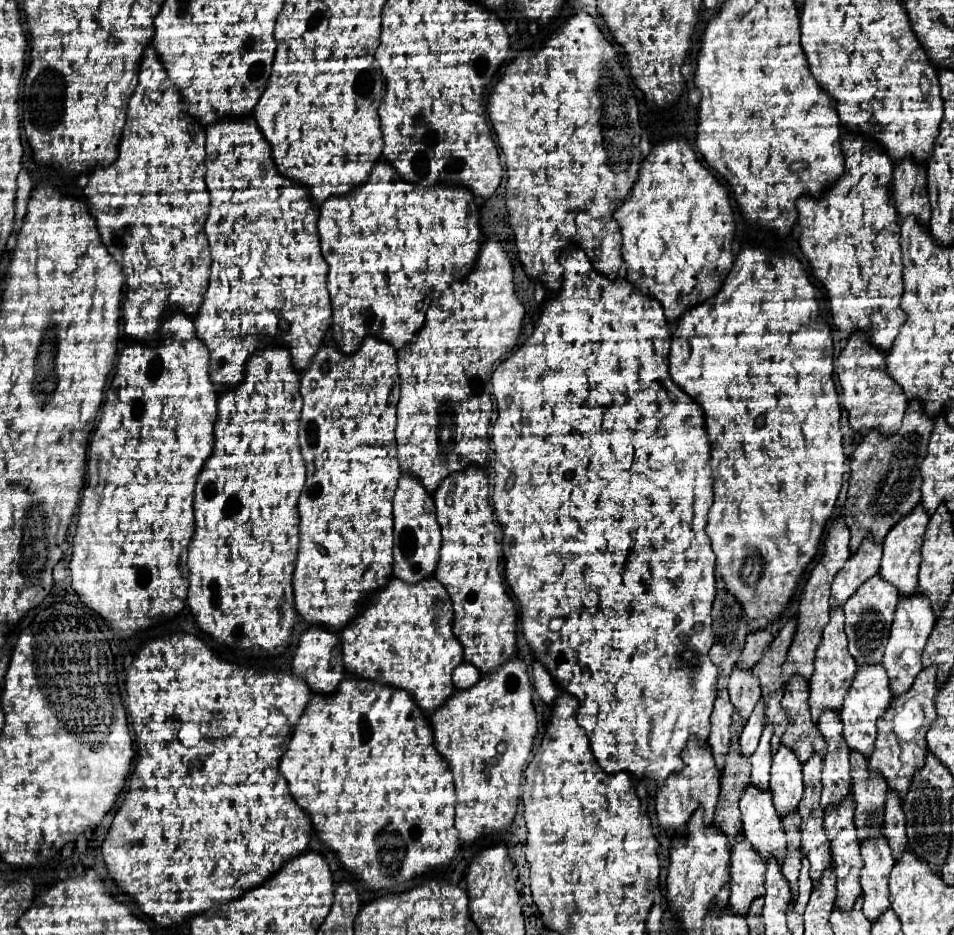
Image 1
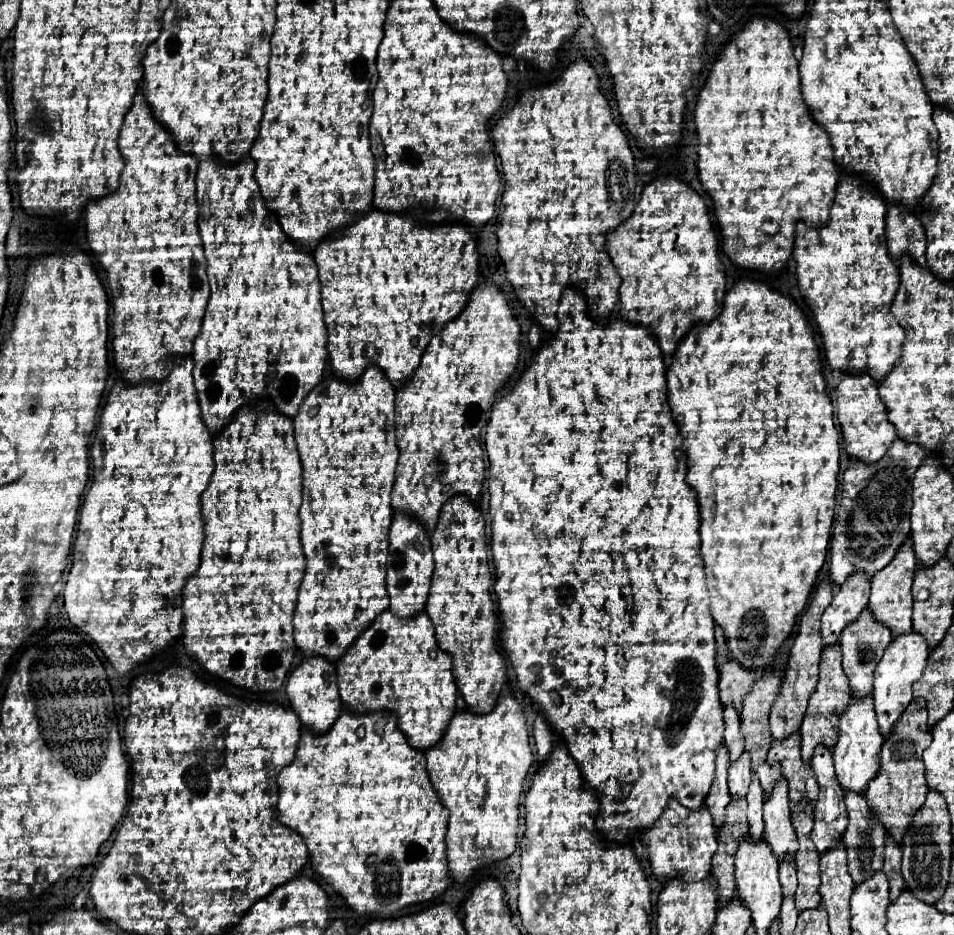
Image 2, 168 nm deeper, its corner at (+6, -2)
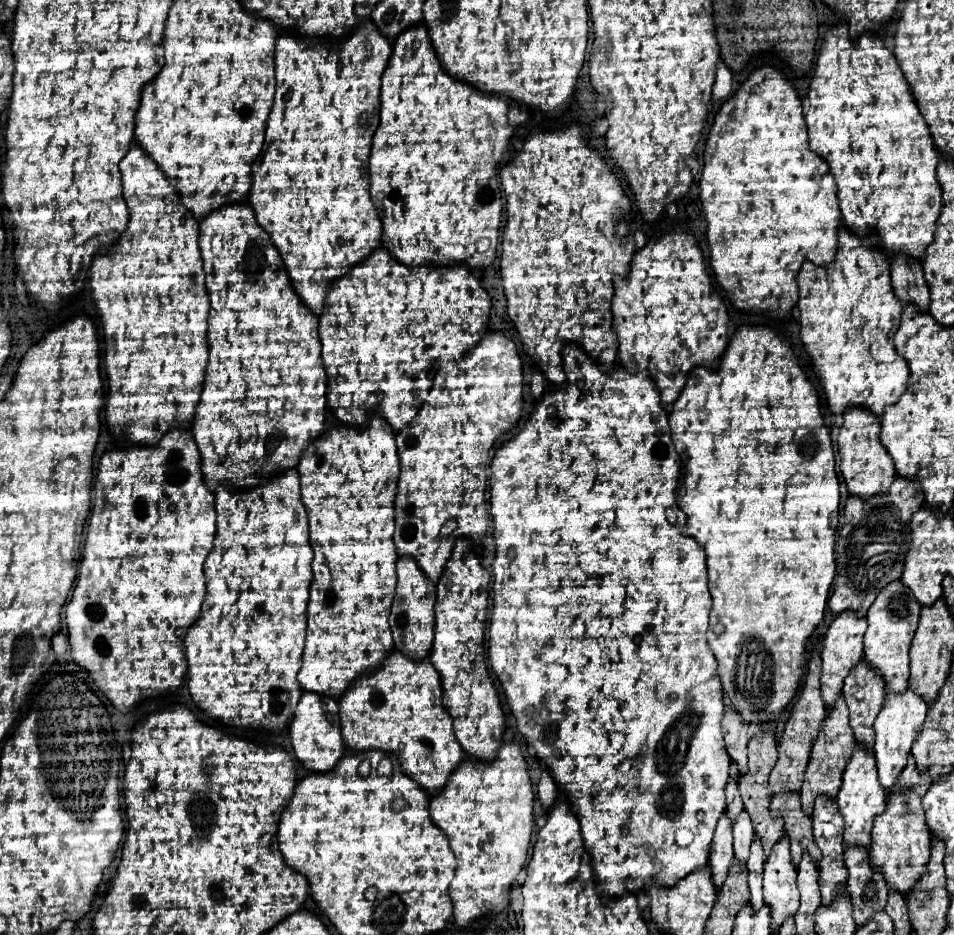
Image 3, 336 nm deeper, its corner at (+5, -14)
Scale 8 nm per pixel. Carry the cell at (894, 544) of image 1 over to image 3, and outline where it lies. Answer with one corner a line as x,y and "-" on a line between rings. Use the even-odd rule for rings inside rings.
896,580
878,594
876,602
870,606
866,614
868,630
864,634
864,660
868,662
870,668
874,668
882,676
886,684
886,692
902,694
908,688
908,674
910,674
908,652
910,652
914,632
918,628
920,608
922,606
914,600
910,588
902,586
900,580

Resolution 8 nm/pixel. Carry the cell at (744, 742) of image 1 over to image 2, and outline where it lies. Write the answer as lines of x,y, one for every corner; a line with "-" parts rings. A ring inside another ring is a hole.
743,752
729,766
729,792
733,796
745,796
751,782
751,758
749,752

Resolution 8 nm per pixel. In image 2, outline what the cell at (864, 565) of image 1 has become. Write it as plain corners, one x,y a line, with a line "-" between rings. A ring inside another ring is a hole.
853,572
853,576
839,586
839,592
833,596
833,602
821,616
823,646
839,642
841,630
859,616
869,602
869,586
871,582
863,572

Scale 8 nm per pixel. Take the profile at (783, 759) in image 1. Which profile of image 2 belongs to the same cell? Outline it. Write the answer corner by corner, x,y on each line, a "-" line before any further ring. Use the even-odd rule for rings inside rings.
781,776
765,800
765,832
763,838
771,844
777,858
783,854
797,852
797,840
795,840
795,828
791,822
791,804
787,794
785,778

